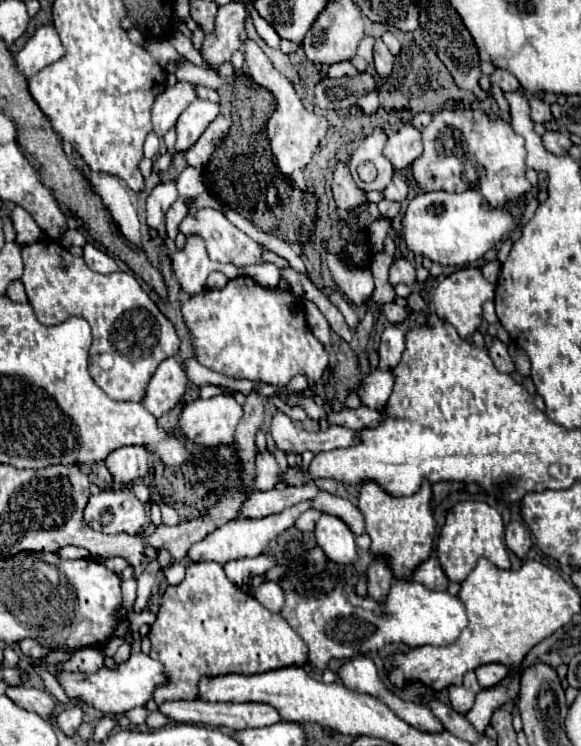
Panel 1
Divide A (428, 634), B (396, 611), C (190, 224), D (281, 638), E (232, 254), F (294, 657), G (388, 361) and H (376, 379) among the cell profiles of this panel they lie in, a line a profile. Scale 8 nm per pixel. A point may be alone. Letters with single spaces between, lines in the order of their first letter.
A B
C E
D F
G
H

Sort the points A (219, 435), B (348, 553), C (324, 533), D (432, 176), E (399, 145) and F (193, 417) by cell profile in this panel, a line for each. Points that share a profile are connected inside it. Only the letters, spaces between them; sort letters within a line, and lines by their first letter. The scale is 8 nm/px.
A F
B C
D
E

